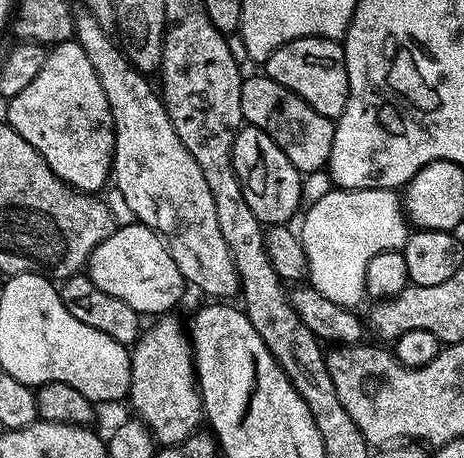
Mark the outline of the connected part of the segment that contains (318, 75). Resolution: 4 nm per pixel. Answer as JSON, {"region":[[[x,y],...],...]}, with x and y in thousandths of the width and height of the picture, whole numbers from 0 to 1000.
{"region":[[[657,79],[603,100],[569,135],[571,164],[586,168],[603,188],[629,197],[672,240],[726,264],[741,249],[741,231],[754,212],[746,109],[731,90],[696,79]]]}

